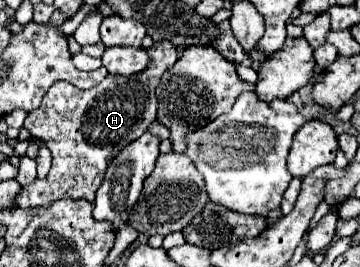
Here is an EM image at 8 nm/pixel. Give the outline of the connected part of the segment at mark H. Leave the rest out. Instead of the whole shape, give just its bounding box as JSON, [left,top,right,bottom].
[17,40,179,208]

